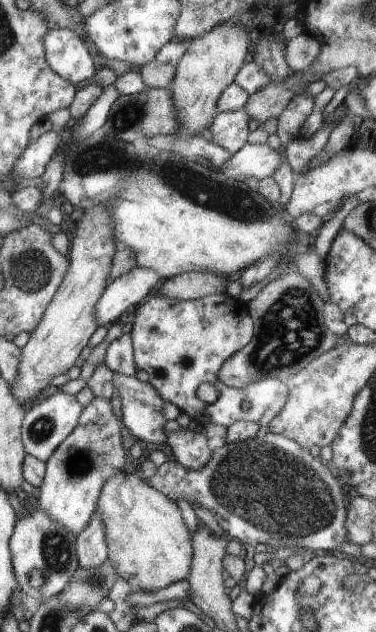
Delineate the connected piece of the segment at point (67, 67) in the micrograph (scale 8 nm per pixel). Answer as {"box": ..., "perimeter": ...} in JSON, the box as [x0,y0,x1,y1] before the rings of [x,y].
{"box":[43,29,96,87],"perimeter":[[[48,29],[43,47],[51,72],[77,87],[96,72],[84,41],[72,29]]]}

